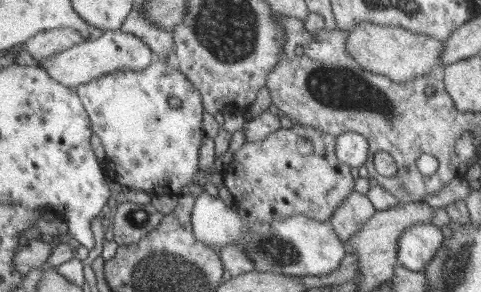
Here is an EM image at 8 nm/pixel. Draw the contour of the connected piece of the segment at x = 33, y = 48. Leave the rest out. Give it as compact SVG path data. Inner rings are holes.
M72 27L55 28L39 32L26 41L27 51L36 60L57 55L75 44L82 43L86 37Z

